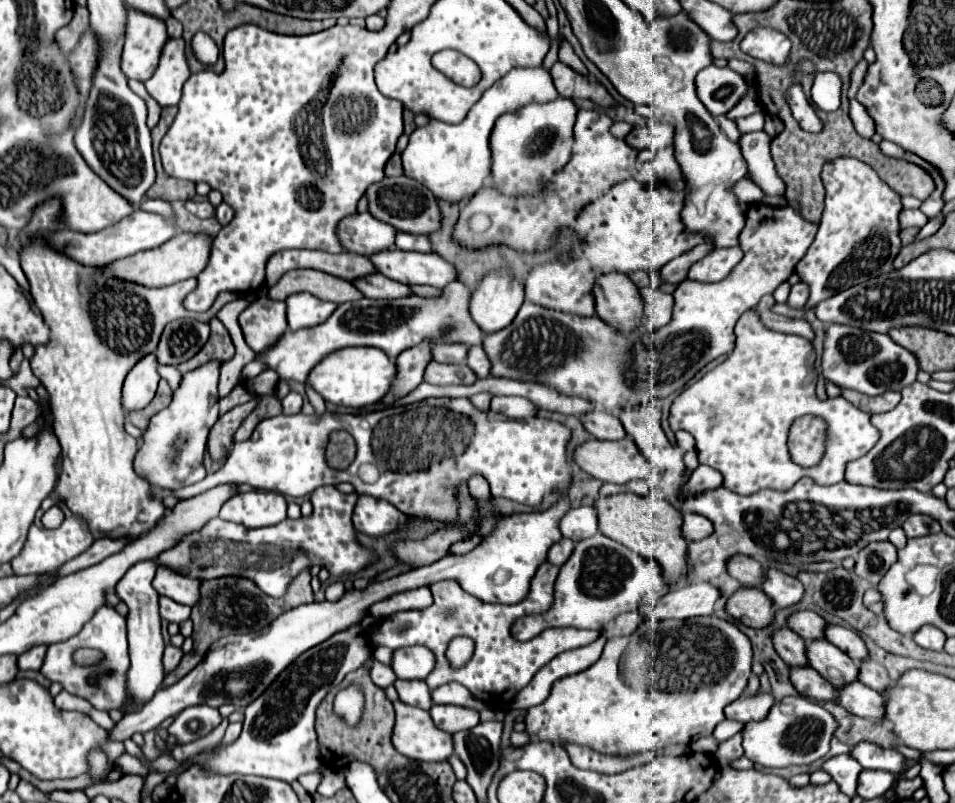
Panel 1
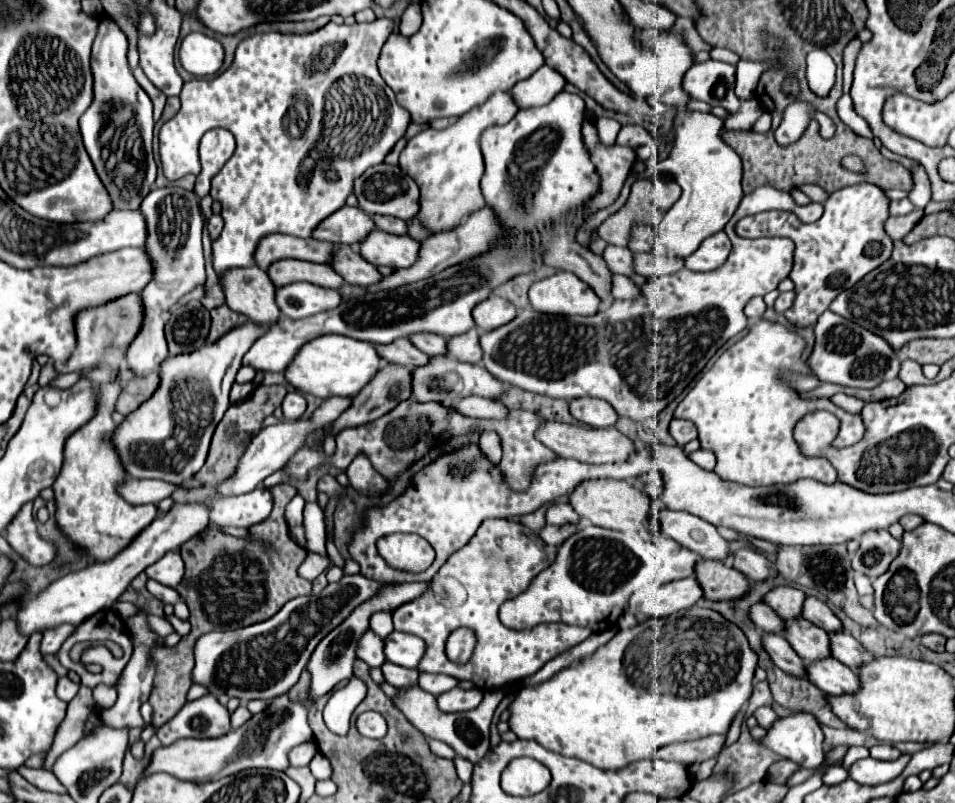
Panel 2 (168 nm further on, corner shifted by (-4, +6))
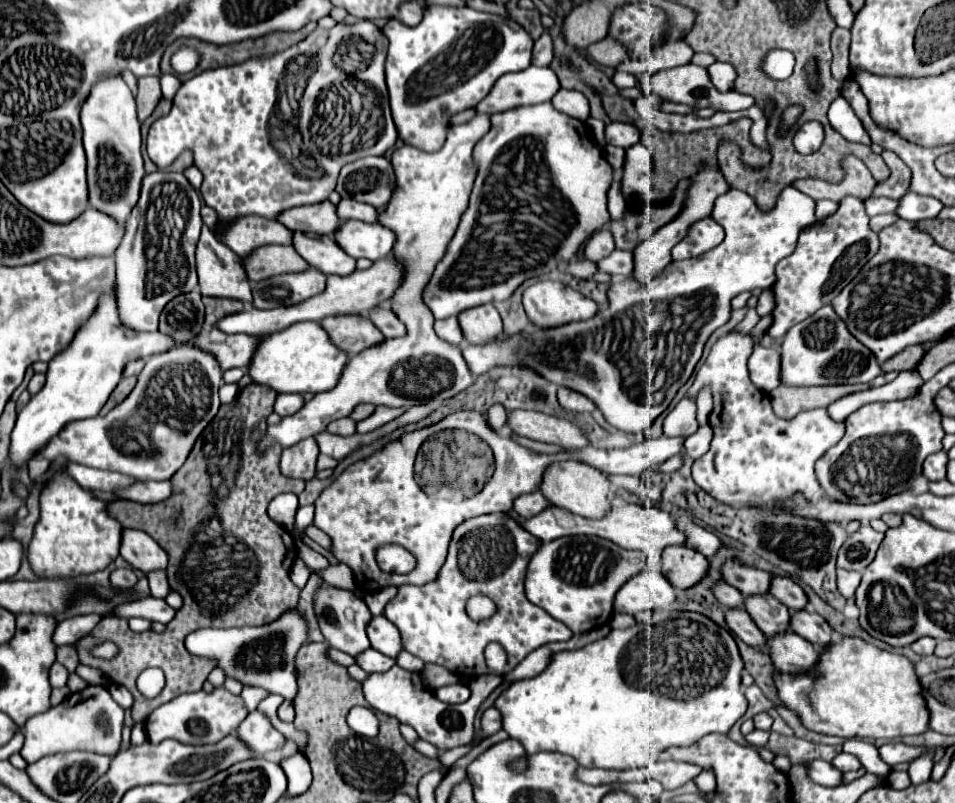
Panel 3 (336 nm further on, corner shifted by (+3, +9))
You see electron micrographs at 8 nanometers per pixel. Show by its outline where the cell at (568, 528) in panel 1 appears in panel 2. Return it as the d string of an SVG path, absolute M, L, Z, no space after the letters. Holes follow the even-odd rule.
M556 502L550 504L546 510L546 524L568 524L568 522L580 522L580 516L572 510L572 506L568 502Z

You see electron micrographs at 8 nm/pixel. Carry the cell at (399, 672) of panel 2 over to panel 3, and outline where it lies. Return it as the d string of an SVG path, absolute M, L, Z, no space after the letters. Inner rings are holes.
M367 649L361 655L357 655L355 659L357 659L357 665L367 673L383 673L383 671L389 671L395 665L395 659L383 655L375 649Z

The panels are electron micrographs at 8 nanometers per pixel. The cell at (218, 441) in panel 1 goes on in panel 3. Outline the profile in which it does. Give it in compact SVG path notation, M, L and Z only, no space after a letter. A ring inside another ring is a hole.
M251 383L239 391L239 395L233 403L221 405L215 419L205 427L205 431L197 439L185 465L171 477L173 497L169 497L161 503L155 503L155 505L143 505L143 503L135 503L135 501L113 501L109 505L111 515L115 519L119 519L123 523L123 527L149 533L167 551L167 555L169 555L169 565L167 565L169 587L183 597L183 607L177 611L175 619L167 625L167 629L163 633L153 633L153 631L133 633L129 629L127 619L107 615L99 621L99 625L87 637L83 637L79 641L79 661L83 665L89 665L89 667L103 671L111 683L123 685L133 693L135 703L133 703L131 715L133 715L135 723L143 723L151 715L151 711L155 711L165 701L169 701L181 693L199 691L203 687L213 665L201 665L201 659L187 655L183 641L191 631L201 629L201 627L263 625L263 623L277 619L283 611L297 607L301 589L289 579L289 569L295 561L293 557L297 557L295 539L281 525L277 525L275 521L269 519L267 505L279 493L301 493L305 487L305 481L289 479L289 477L283 477L279 473L281 447L271 449L261 459L255 455L255 445L261 439L265 425L267 425L265 419L267 419L267 415L273 413L275 397L277 397L277 393L271 387ZM101 641L115 641L119 645L119 655L111 661L95 659L89 653L89 649ZM147 667L163 669L165 679L167 679L163 691L153 699L143 697L135 685L139 673L145 671Z

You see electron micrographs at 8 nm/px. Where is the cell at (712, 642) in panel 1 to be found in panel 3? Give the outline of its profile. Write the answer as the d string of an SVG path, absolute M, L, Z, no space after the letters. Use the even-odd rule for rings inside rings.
M655 611L651 623L637 623L629 629L613 629L607 637L593 641L577 651L563 651L553 655L551 663L543 673L531 679L521 679L511 683L495 701L495 709L499 709L503 717L503 729L509 733L509 737L523 743L527 753L539 753L539 751L559 751L565 755L571 755L577 759L583 767L599 767L599 769L635 769L635 767L647 767L657 761L657 755L673 745L691 745L699 741L707 733L727 733L733 723L745 713L747 699L741 691L741 671L743 671L743 659L739 655L737 643L733 635L719 627L713 619L693 613L693 611Z

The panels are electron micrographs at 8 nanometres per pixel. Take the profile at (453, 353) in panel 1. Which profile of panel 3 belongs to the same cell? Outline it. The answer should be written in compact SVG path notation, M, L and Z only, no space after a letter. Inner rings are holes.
M387 305L375 307L375 309L371 311L369 319L371 319L373 325L375 325L385 337L389 337L389 339L405 335L405 325L397 319L397 315L393 313L393 309L387 307Z

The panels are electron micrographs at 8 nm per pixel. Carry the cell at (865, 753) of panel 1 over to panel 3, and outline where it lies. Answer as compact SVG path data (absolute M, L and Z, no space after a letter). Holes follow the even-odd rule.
M887 743L887 745L879 747L881 759L891 767L895 767L895 765L899 765L903 761L913 761L925 751L927 751L925 747L909 747L905 743Z

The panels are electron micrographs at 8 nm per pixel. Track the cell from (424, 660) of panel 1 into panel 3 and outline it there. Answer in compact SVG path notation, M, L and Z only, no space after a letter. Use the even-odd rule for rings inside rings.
M383 615L371 619L371 623L367 625L367 635L369 635L371 647L377 649L379 653L385 653L387 657L395 659L399 651L403 651L399 629L393 627L393 623L389 623Z

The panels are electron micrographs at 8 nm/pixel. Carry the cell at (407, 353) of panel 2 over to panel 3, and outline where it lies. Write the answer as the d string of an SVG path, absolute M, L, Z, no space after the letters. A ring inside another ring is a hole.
M335 315L321 321L323 329L329 333L333 343L347 351L349 355L359 355L363 349L381 345L385 337L371 323L369 317L361 315Z

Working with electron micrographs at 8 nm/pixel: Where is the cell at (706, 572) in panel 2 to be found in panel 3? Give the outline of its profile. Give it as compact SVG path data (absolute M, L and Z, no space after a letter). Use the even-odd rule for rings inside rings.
M673 545L663 553L663 573L677 589L691 589L709 573L709 559L691 547Z

